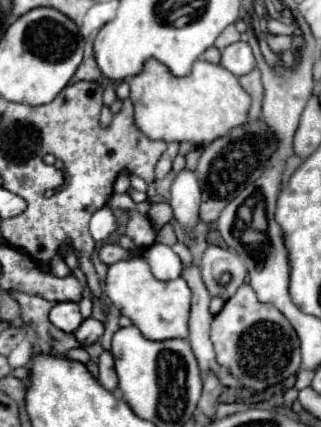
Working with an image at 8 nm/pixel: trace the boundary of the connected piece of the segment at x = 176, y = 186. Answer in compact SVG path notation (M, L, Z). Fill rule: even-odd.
M183 169L177 173L171 185L171 199L175 219L185 227L187 235L191 235L193 225L199 221L199 203L201 203L201 187L197 181L195 169Z

